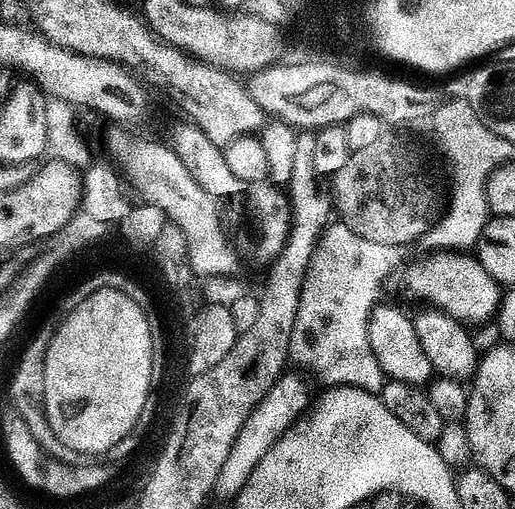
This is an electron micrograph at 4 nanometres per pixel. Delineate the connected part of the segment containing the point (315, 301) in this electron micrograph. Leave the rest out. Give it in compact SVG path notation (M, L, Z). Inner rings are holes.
M332 223L328 225L323 236L321 237L321 240L319 241L319 245L317 246L313 261L311 261L309 271L307 271L307 275L305 277L305 287L302 291L302 305L298 311L298 320L296 321L295 325L295 333L291 339L289 362L293 364L293 366L296 365L298 367L303 367L303 369L298 368L303 372L311 371L311 373L314 374L320 382L327 383L327 388L330 389L337 389L339 387L352 387L357 389L359 392L370 393L375 390L373 388L374 386L377 388L379 384L383 382L384 376L382 374L382 370L376 361L376 357L372 353L370 317L372 312L374 312L374 310L376 310L377 307L381 304L380 299L384 295L386 283L390 279L396 278L398 275L398 255L400 255L400 248L396 245L375 245L372 242L364 241L362 237L356 233L352 233L352 231L348 229L347 226L344 226L341 223Z

